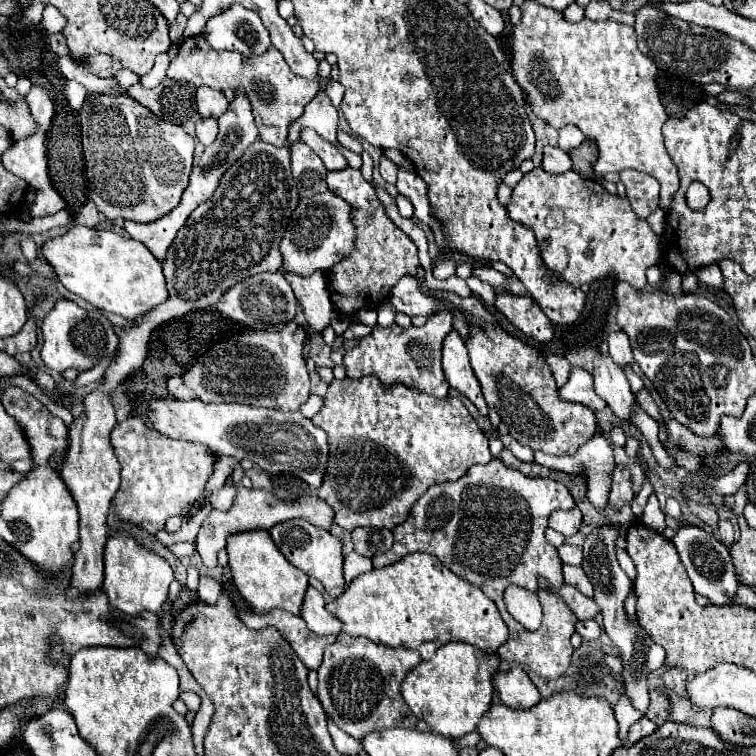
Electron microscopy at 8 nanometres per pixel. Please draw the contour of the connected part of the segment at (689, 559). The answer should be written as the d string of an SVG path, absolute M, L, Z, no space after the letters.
M682 526L676 532L672 542L694 584L694 590L700 592L702 596L706 596L712 604L730 604L732 598L736 596L738 588L742 586L742 582L736 576L728 548L724 544L720 544L712 534L704 532L702 528L696 528L696 526Z

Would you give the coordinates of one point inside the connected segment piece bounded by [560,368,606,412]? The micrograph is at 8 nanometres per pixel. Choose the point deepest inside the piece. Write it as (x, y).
(580, 388)

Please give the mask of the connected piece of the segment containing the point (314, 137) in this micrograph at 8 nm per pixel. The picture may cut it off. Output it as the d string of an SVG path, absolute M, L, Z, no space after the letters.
M310 128L302 130L300 140L306 142L306 144L322 158L322 162L324 162L324 166L326 166L328 170L344 170L344 168L348 166L348 162L346 162L346 158L342 156L342 152L340 152L334 144L326 142L324 138L320 138L314 130L310 130Z

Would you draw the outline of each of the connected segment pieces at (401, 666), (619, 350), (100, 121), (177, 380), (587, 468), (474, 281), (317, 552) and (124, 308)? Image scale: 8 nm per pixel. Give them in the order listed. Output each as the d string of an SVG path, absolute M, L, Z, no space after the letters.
M338 634L336 642L326 646L324 660L318 668L318 696L324 712L352 738L364 738L372 730L384 728L412 728L418 732L432 732L422 718L414 716L406 706L400 686L406 674L422 662L418 650L380 646L364 636Z
M612 332L608 336L608 348L610 348L610 358L620 366L620 368L626 368L634 362L634 356L632 356L632 348L628 344L628 338L626 338L626 332Z
M104 94L90 98L80 108L80 122L88 192L106 218L148 224L180 204L194 154L194 140L182 126L160 120L132 98Z
M172 376L172 378L168 380L168 392L170 392L174 398L186 398L186 400L196 398L194 390L190 390L190 388L184 384L182 376Z
M592 436L574 456L548 456L546 452L534 452L534 462L552 470L568 474L586 472L588 498L596 508L608 504L612 472L614 472L614 448L616 444L606 436Z
M470 276L466 282L468 282L468 286L470 286L472 294L476 294L478 298L482 298L482 302L484 302L486 306L492 306L492 304L494 304L496 290L494 290L490 284L482 282L482 280L480 280L480 278L476 278L476 276Z
M302 518L286 520L286 522L272 526L270 536L276 542L278 550L286 556L286 560L292 566L296 566L302 572L306 572L308 576L314 576L316 580L320 580L324 584L326 592L330 592L332 596L342 594L342 590L346 588L346 582L342 578L344 558L342 558L342 542L336 536L332 536L328 530L318 528L318 526L314 526L314 524L310 524L308 520L302 520Z
M74 224L66 234L48 238L40 252L68 292L122 318L130 320L146 314L168 298L162 264L150 254L150 250L146 250L146 246L112 230Z

